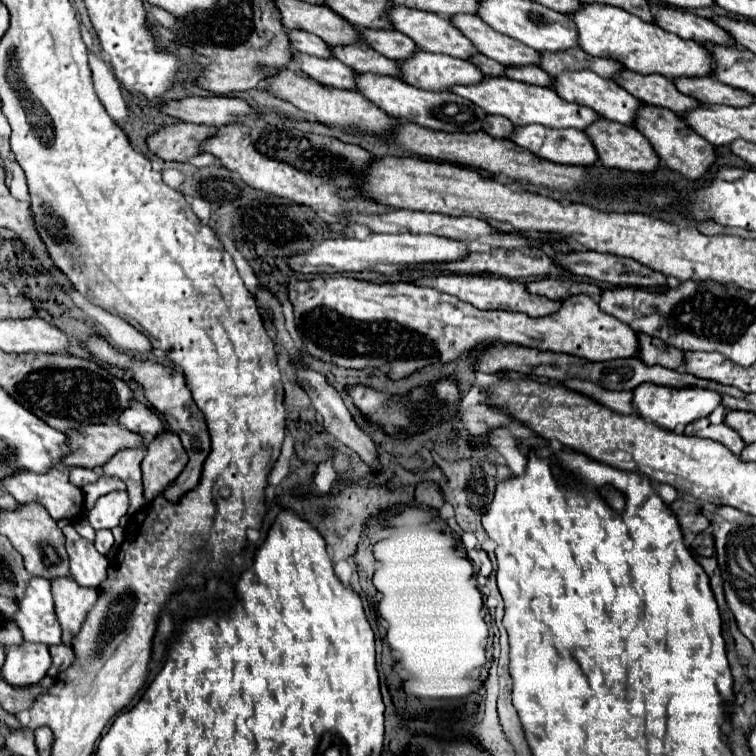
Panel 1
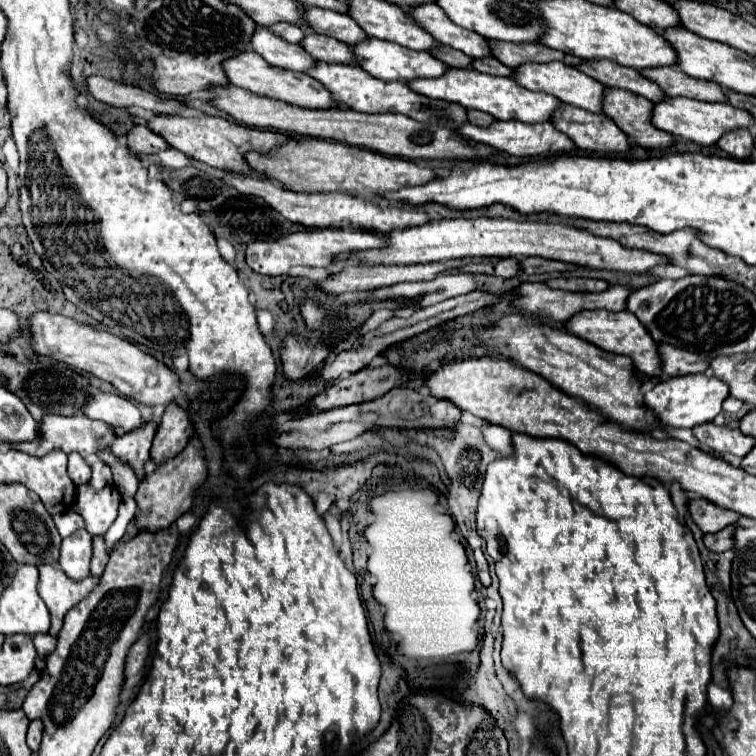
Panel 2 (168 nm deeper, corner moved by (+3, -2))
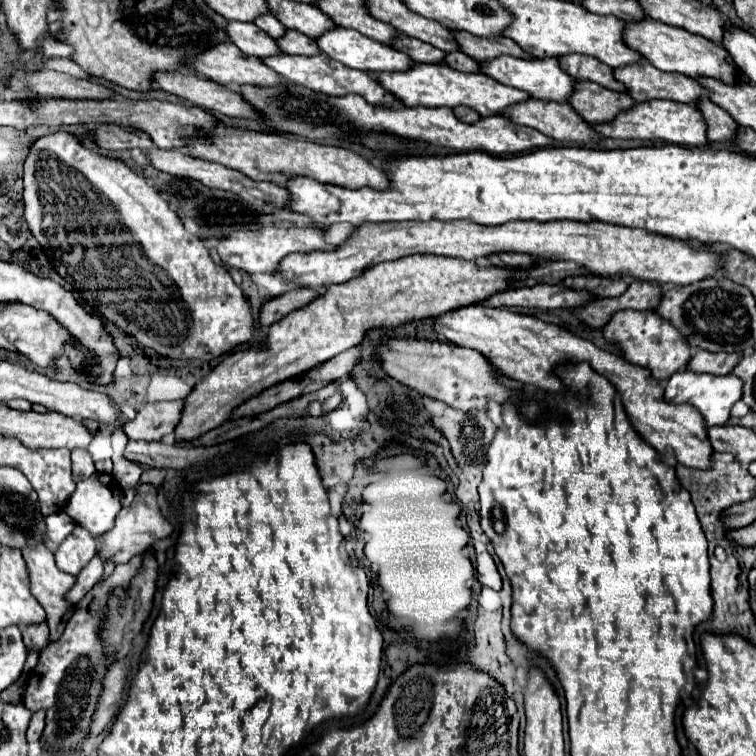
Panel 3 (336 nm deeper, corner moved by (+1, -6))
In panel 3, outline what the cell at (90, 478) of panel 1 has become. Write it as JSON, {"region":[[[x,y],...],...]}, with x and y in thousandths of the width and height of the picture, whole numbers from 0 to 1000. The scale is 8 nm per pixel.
{"region":[[[95,595],[95,632],[101,638],[119,632],[124,627],[124,611],[114,595]]]}

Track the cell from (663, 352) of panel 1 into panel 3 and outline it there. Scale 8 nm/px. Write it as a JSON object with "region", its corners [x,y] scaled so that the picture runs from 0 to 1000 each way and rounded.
{"region":[[[923,463],[913,479],[907,481],[910,492],[921,495],[947,495],[958,497],[968,489],[968,484],[976,479],[976,468],[944,468],[934,463]]]}

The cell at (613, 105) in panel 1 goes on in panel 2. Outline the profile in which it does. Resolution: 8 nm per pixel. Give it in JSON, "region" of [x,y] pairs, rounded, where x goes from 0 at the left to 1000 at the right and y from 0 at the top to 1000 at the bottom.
{"region":[[[696,82],[696,87],[680,90],[677,103],[698,119],[714,119],[722,124],[730,124],[733,130],[741,130],[741,135],[746,138],[757,138],[780,148],[796,148],[796,124],[799,124],[799,114],[794,108],[788,108],[786,103],[778,103],[775,98],[770,98],[767,93],[749,87],[746,82],[728,82],[728,85],[706,85],[706,82]]]}

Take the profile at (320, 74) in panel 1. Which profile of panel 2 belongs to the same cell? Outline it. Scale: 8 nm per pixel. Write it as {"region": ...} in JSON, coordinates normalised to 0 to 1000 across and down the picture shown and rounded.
{"region":[[[347,34],[336,40],[333,63],[354,85],[370,87],[386,95],[405,95],[407,90],[415,87],[415,77],[399,61],[386,61],[373,50],[365,50],[365,45],[360,45],[354,37],[347,37]]]}

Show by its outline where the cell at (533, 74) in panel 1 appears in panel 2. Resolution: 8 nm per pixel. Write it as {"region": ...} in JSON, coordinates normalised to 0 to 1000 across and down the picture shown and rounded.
{"region":[[[646,74],[646,77],[635,77],[635,79],[624,79],[624,90],[632,95],[643,95],[651,101],[677,101],[677,93],[664,87],[656,77]]]}

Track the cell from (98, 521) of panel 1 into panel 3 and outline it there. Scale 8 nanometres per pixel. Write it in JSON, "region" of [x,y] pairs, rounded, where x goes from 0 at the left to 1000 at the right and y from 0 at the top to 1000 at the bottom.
{"region":[[[122,627],[101,640],[85,677],[114,698],[124,712],[151,698],[151,685],[159,677],[159,643],[146,627]]]}

